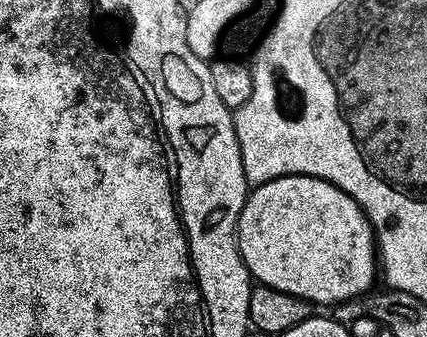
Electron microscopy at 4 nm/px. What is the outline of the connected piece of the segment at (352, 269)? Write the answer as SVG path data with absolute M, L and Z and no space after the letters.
M293 175L291 177L276 177L268 181L265 185L257 185L249 192L244 200L244 206L240 212L240 218L236 220L236 243L240 246L240 254L246 263L249 274L259 284L269 285L278 291L286 291L290 295L298 295L302 299L312 302L313 306L332 305L339 306L342 301L349 301L352 297L362 297L373 288L372 280L378 277L378 250L376 239L372 232L372 225L368 217L364 214L360 204L349 195L343 193L336 185L331 185L328 181L323 181L317 177L302 177Z

